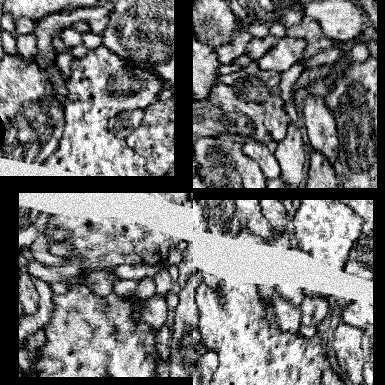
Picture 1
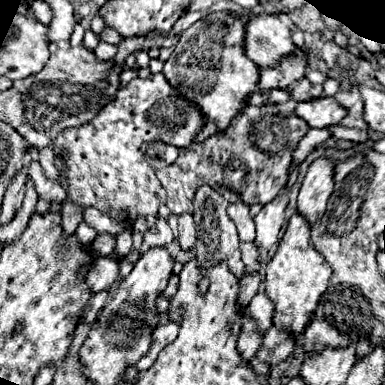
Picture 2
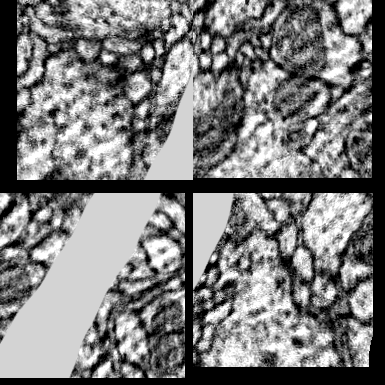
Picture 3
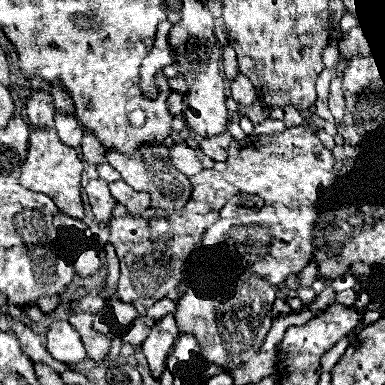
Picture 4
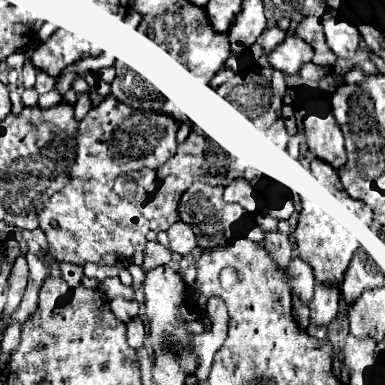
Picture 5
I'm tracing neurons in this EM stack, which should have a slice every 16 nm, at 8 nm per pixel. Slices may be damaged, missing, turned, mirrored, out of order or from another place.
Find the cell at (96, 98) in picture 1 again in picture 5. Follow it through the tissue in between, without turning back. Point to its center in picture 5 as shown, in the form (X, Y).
(93, 223)

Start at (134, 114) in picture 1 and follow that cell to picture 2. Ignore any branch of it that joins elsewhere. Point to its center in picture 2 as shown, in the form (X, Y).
(159, 156)

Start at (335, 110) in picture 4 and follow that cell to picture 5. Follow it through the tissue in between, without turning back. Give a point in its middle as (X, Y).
(19, 278)

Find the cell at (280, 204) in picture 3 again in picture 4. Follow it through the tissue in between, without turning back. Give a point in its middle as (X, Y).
(109, 174)

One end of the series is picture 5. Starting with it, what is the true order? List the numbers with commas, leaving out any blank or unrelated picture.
5, 4, 3, 2, 1

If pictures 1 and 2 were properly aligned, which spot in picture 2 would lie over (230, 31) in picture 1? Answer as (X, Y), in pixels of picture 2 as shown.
(284, 59)

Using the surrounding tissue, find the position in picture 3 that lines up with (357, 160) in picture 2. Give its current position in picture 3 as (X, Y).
(157, 305)

